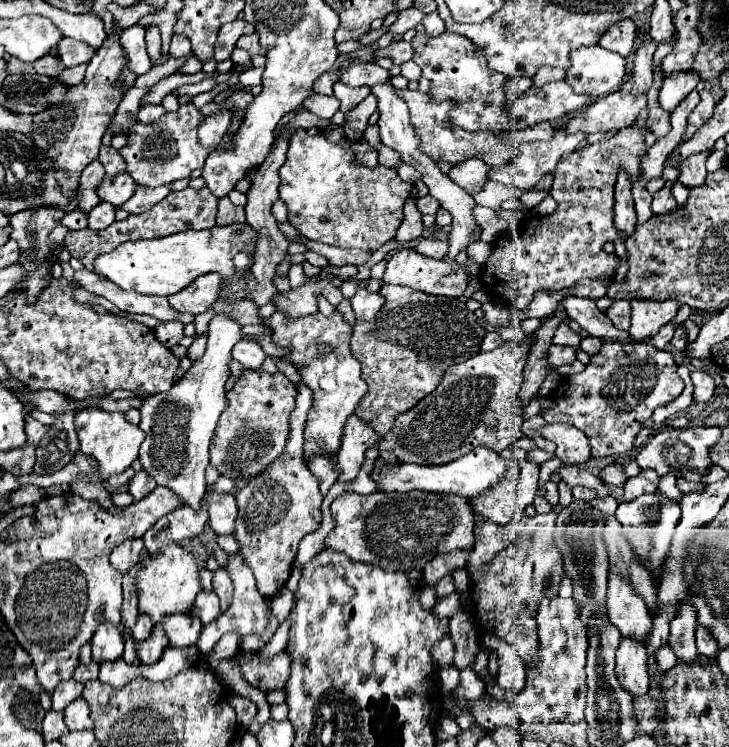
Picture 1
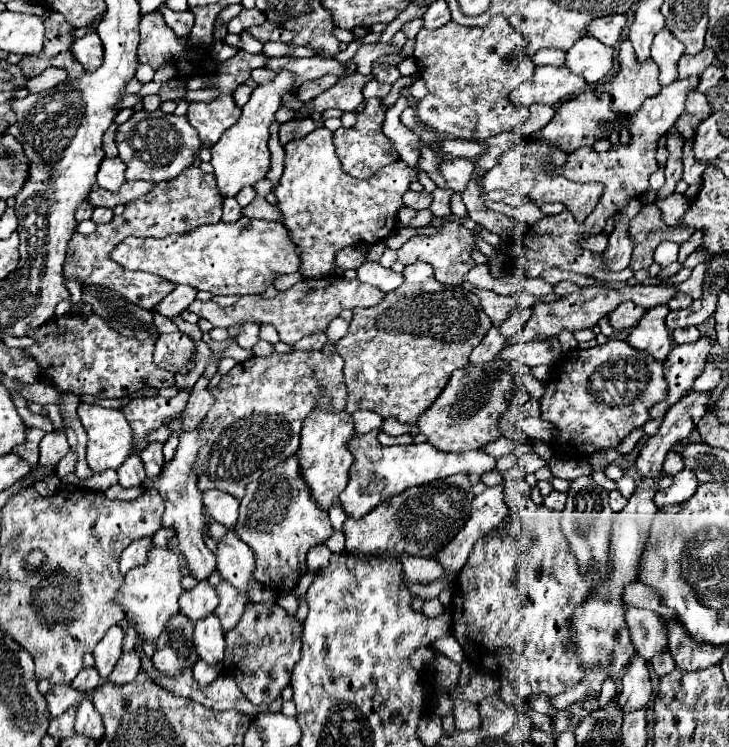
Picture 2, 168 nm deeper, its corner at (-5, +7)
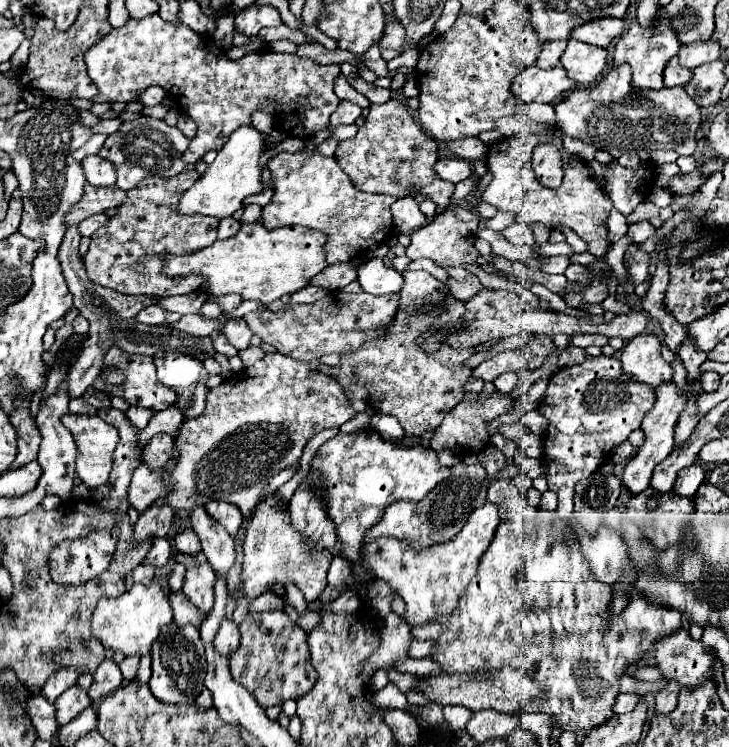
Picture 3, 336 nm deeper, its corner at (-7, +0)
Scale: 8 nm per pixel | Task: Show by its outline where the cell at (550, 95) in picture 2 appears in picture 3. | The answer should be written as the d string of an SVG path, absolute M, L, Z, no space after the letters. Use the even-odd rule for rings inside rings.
M527 66L523 70L511 90L521 102L543 102L555 106L565 94L573 92L577 82L567 76L567 70L557 66L555 70L539 70L537 66Z

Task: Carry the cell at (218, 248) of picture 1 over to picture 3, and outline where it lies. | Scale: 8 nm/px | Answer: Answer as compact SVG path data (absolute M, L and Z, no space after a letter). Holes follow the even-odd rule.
M259 222L243 224L241 230L227 240L215 240L211 246L185 254L173 256L163 254L163 274L165 276L203 276L205 288L211 296L239 294L243 300L255 300L261 304L271 304L283 294L293 294L309 284L309 280L319 274L325 264L323 254L325 234L307 228L275 228L267 230Z

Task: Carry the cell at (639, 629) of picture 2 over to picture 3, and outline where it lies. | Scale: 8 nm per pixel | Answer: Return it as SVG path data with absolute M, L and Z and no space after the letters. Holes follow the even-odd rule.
M683 628L671 632L665 640L657 640L653 658L663 676L667 680L679 682L683 688L699 686L699 682L713 680L711 678L713 652L705 648L701 642L695 642Z

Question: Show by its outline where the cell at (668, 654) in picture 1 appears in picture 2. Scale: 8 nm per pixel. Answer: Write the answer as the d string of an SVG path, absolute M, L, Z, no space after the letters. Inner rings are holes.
M669 650L655 656L651 660L651 664L659 678L669 674L675 669L675 663Z

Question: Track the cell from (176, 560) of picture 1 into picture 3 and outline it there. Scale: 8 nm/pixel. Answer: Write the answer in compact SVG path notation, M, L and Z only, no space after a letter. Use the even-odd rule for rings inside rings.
M153 580L149 586L135 584L117 598L101 598L91 622L93 634L101 640L103 646L121 650L125 656L145 656L151 652L151 646L157 640L161 628L173 622L169 590L159 580Z

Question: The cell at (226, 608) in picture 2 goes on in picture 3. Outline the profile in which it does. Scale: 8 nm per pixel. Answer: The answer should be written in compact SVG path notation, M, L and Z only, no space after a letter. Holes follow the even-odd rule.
M223 618L215 638L215 646L221 654L233 654L239 646L239 624L229 618Z

